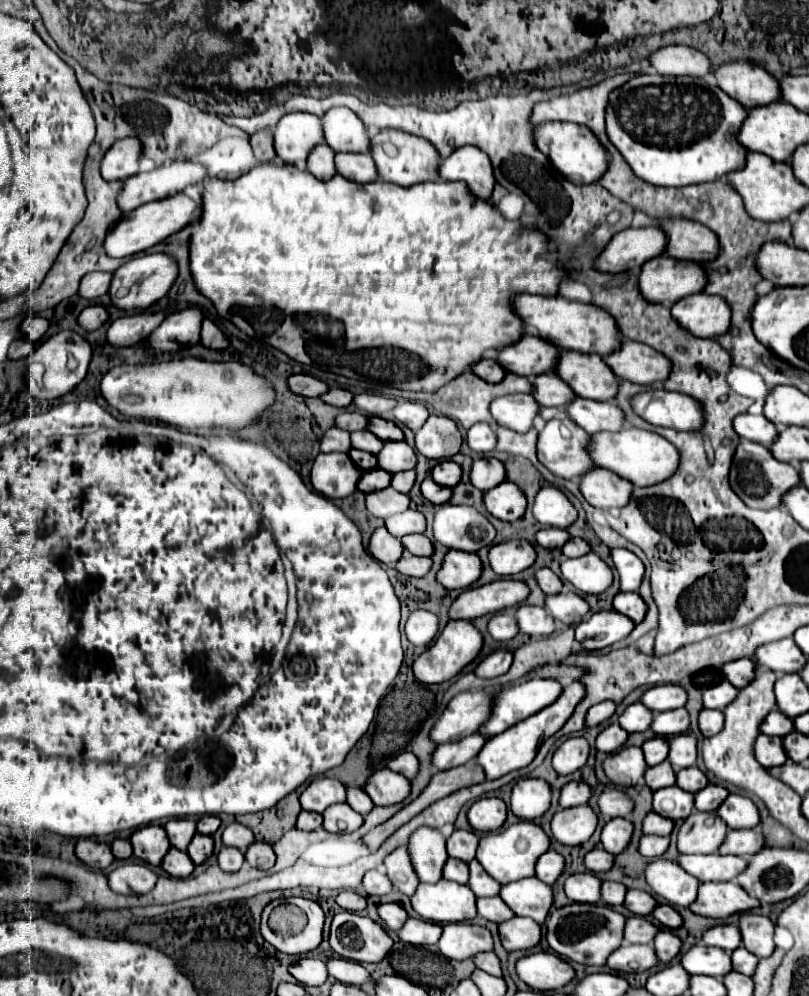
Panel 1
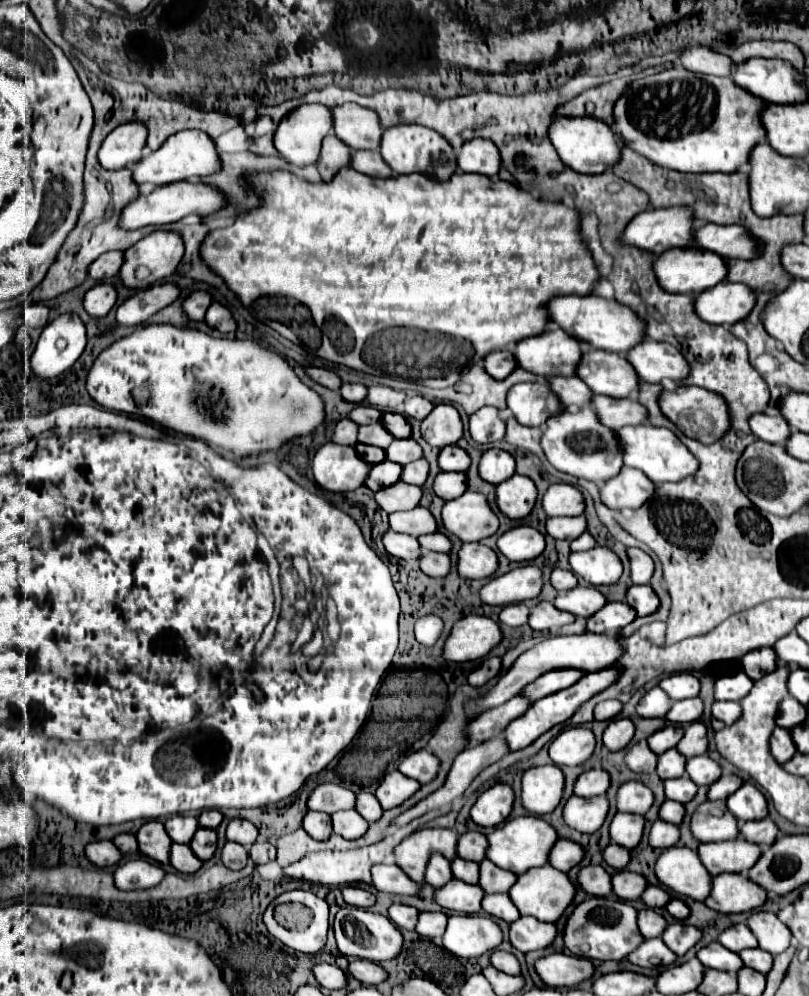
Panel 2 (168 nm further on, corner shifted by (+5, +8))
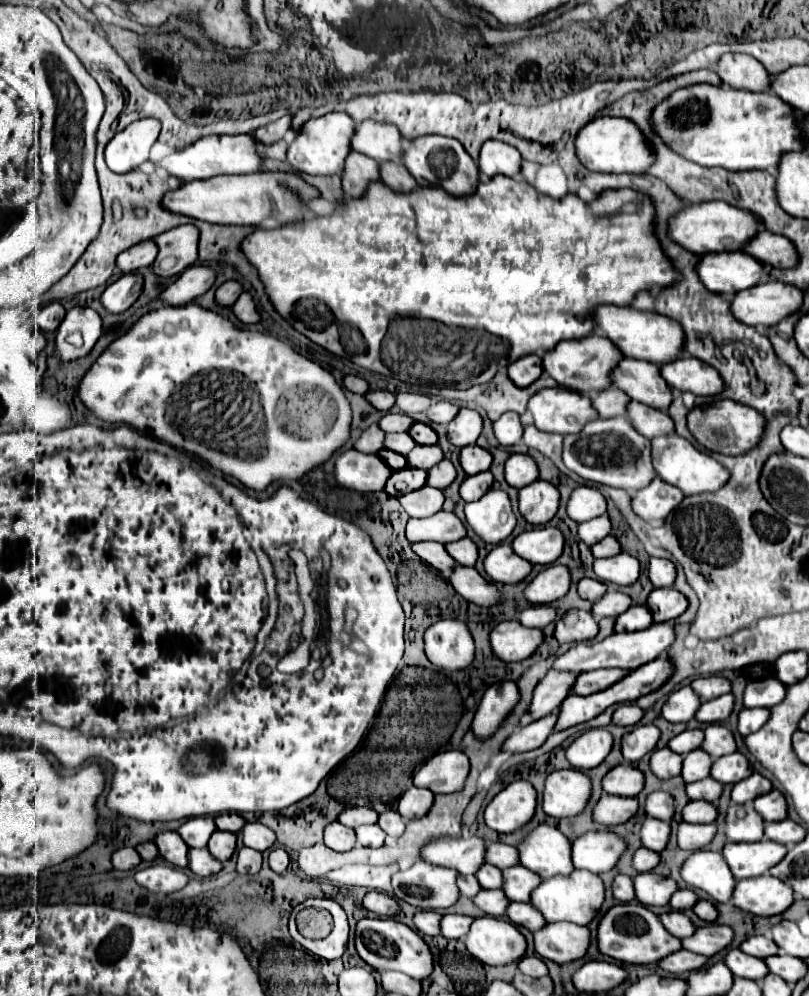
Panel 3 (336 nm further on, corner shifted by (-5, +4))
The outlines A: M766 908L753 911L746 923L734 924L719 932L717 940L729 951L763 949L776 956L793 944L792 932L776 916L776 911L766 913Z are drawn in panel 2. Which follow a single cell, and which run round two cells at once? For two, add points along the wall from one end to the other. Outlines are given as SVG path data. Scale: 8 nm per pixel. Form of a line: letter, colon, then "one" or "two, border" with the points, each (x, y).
A: two, border (746, 923), (753, 935), (759, 947)

